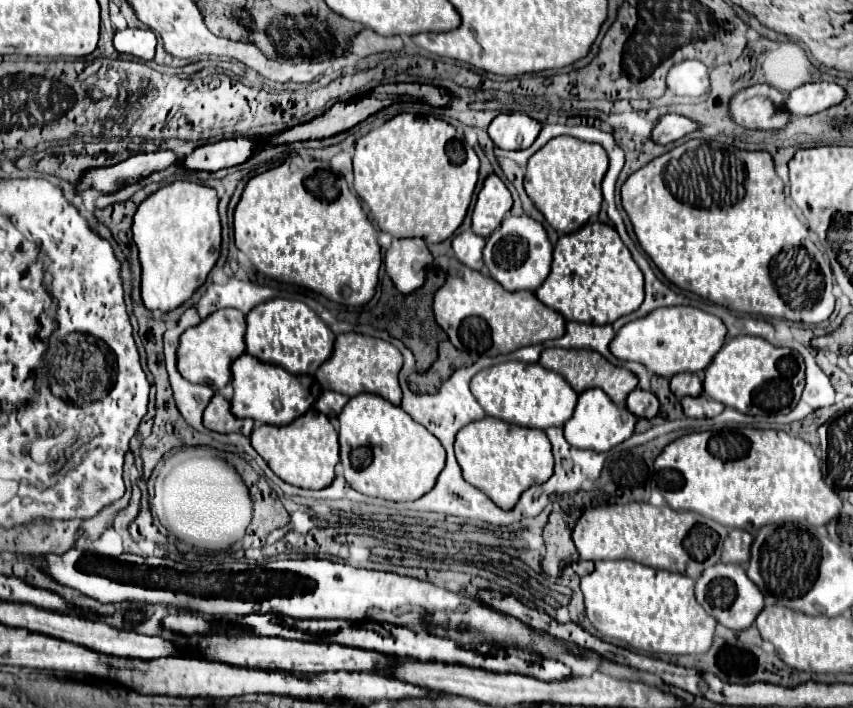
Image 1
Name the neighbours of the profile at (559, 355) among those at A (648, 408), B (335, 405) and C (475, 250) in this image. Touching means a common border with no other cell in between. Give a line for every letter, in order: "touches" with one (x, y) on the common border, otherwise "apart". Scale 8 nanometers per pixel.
A: touches (628, 395)
B: apart
C: apart

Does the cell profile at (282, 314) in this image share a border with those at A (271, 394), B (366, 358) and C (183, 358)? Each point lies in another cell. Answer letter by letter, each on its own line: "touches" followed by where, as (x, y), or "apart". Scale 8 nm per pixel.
A: touches (278, 365)
B: touches (328, 356)
C: touches (244, 334)

